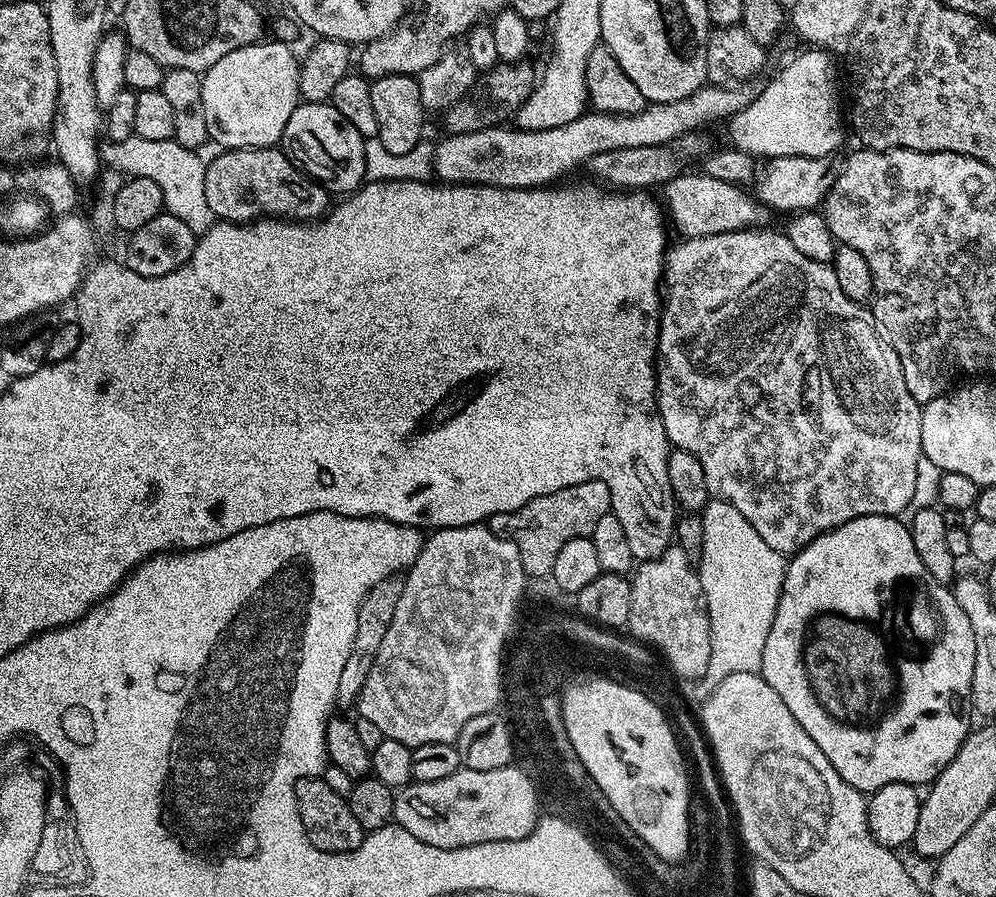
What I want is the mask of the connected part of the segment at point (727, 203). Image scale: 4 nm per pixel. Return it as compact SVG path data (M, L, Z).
M683 172L663 185L662 200L669 221L676 226L683 237L709 237L710 234L737 232L742 228L754 230L765 227L771 211L753 195L748 195L739 185L729 184L721 179L710 178L703 172Z

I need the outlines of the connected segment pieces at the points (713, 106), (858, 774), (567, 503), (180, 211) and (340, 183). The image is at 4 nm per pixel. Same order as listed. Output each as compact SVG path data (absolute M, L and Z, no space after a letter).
M705 86L694 94L669 104L648 104L638 114L623 116L622 114L606 114L595 110L585 111L583 116L574 118L574 122L566 122L566 126L554 126L550 130L526 130L515 126L497 126L467 132L457 136L448 134L444 141L435 145L432 171L437 181L446 184L485 184L499 188L543 188L553 185L559 176L572 172L576 167L587 165L590 158L598 154L606 154L606 150L626 150L634 146L654 146L671 144L685 136L687 132L703 129L703 124L714 120L723 121L736 112L742 111L751 100L753 93L743 92L740 86Z
M863 516L854 518L810 542L802 551L795 553L787 561L784 570L784 585L778 598L778 606L774 614L774 626L770 626L770 634L766 638L766 650L762 650L762 666L759 675L764 677L786 702L786 710L798 718L798 726L818 742L818 750L830 758L830 766L838 770L838 774L850 786L859 792L871 794L890 782L906 782L917 786L931 785L938 773L947 766L954 754L962 746L968 736L970 725L970 701L972 698L972 679L974 678L974 630L970 630L970 618L966 618L966 610L958 606L956 593L947 584L940 584L926 574L926 566L918 558L918 550L914 550L914 538L907 523L895 516Z
M591 480L578 482L578 486L566 486L566 490L558 490L554 494L535 496L518 510L494 514L487 520L486 526L494 534L518 546L522 566L529 577L547 577L562 546L575 536L591 537L594 534L594 526L598 526L598 521L609 515L611 510L610 490L606 482Z
M133 135L122 142L104 142L99 145L100 159L116 172L125 172L125 177L151 178L162 190L164 206L174 218L182 218L186 226L197 234L212 227L214 217L206 203L206 170L208 165L199 151L182 146L174 138L162 142L150 142L150 138Z
M301 102L296 105L294 114L290 114L290 122L286 122L282 150L297 168L328 189L329 193L351 194L366 180L365 139L347 118L338 114L331 102Z

